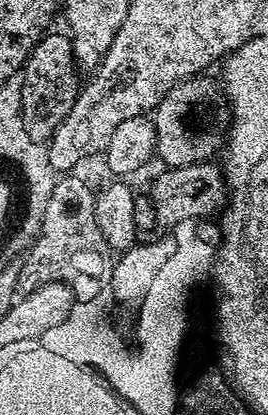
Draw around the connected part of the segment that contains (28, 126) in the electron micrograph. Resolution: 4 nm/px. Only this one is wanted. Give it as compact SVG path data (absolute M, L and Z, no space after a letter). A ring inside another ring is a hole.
M44 33L21 67L24 76L21 88L21 116L24 117L25 133L29 141L46 144L50 143L65 116L69 116L81 89L81 71L75 62L70 37L66 33L51 33Z

